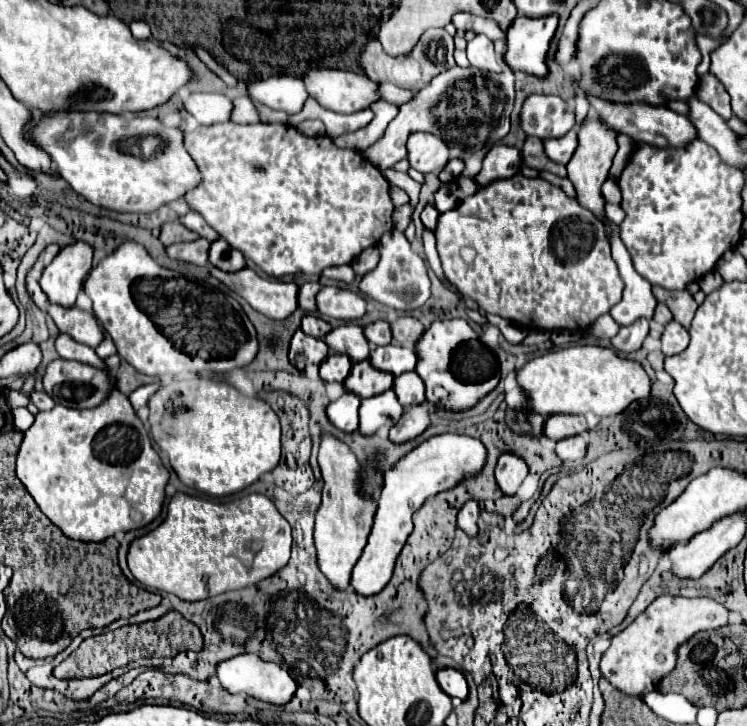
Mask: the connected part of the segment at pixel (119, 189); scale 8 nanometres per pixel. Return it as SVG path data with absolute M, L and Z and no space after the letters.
M53 113L49 117L37 117L37 123L29 129L29 137L41 145L49 155L51 155L51 161L55 165L55 169L59 171L59 175L79 193L83 195L89 203L93 205L99 205L99 207L107 207L107 209L113 209L113 211L121 211L121 213L153 213L157 211L159 207L167 205L169 201L175 201L175 199L181 199L187 189L193 189L201 183L201 173L195 165L195 161L189 157L187 149L185 149L185 141L183 141L183 133L179 127L165 127L161 125L157 119L153 117L139 117L139 115L111 115L111 113Z

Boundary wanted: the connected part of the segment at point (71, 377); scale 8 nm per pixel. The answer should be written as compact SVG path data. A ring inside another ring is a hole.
M57 359L49 363L43 377L43 385L45 385L47 395L59 405L71 407L71 409L91 409L91 407L101 405L117 389L117 379L113 377L109 369L97 369L79 361Z

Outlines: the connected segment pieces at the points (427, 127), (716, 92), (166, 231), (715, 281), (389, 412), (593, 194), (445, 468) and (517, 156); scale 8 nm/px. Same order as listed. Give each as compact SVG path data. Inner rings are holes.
M453 67L449 71L443 71L441 75L433 77L431 83L417 91L415 97L401 105L399 115L389 123L387 133L381 137L381 141L375 141L369 149L363 151L363 157L373 163L377 169L385 171L389 167L393 167L395 163L399 163L401 159L407 159L407 137L411 133L417 131L429 131L441 139L445 139L445 143L449 147L459 147L459 149L475 149L479 147L477 141L483 147L491 147L495 141L503 139L509 131L509 115L513 109L513 89L493 89L491 85L491 75L483 69L477 67ZM491 115L493 117L493 125L491 125L491 133L487 139L483 139L481 135L475 133L475 127L479 127L483 123L483 119Z
M709 73L705 77L699 79L699 85L695 89L697 97L701 97L701 101L705 101L715 113L721 113L721 117L731 119L731 103L729 103L729 93L725 91L725 87L711 77Z
M169 221L169 223L163 223L159 239L165 247L169 247L177 241L195 241L195 239L199 239L199 235L195 231L189 231L187 227L183 227L179 221Z
M714 270L707 273L702 277L702 280L699 281L700 289L708 295L709 293L715 291L717 287L720 287L724 283L724 280L719 275L719 273Z
M391 389L377 397L363 399L361 407L359 407L359 433L369 437L383 425L391 427L397 423L401 413L403 413L403 407L399 405L399 401Z
M585 117L583 123L579 125L579 147L573 153L571 161L567 163L567 177L573 181L575 189L577 189L577 199L581 205L585 205L587 209L591 209L597 217L605 219L603 213L603 195L601 195L601 185L607 179L607 171L611 167L611 159L617 151L617 131L611 129L603 119L599 117Z
M443 433L423 441L417 449L405 455L393 469L383 477L383 491L379 497L379 507L375 513L375 525L371 529L367 547L357 561L351 577L351 585L357 593L369 597L379 593L391 579L395 559L403 549L405 539L413 529L413 513L431 497L457 485L465 475L475 475L485 465L487 451L479 439L465 437L459 433Z
M495 145L483 159L481 171L475 175L475 181L479 187L485 187L487 183L495 179L513 177L519 173L521 167L521 151L517 147L507 145Z

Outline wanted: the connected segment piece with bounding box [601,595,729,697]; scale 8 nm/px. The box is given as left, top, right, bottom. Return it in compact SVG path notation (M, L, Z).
M657 597L629 627L611 639L609 649L601 657L601 675L619 691L633 697L657 689L659 681L667 677L677 663L677 649L699 631L719 629L727 625L727 609L707 597Z

